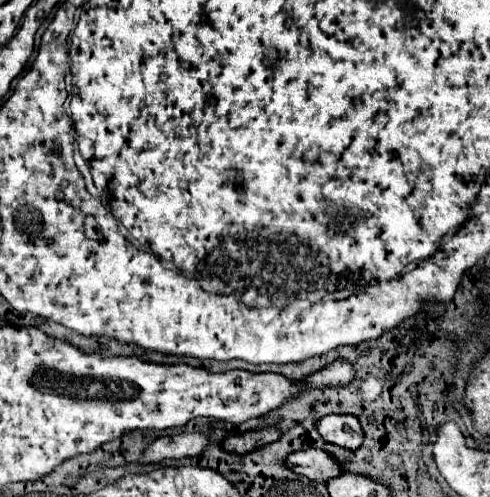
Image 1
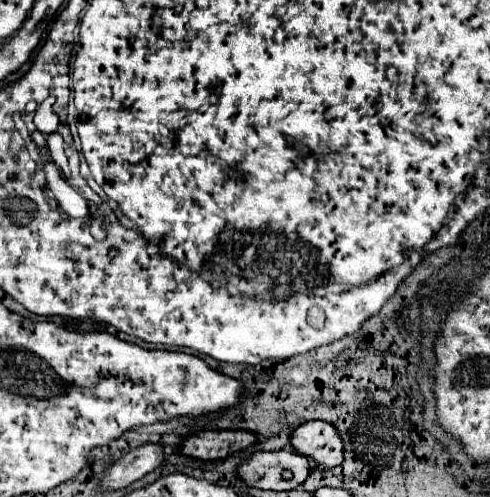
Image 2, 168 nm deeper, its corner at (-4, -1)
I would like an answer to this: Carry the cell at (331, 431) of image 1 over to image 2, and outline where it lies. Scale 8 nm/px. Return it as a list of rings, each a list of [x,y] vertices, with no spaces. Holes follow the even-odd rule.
[[[307,421],[295,427],[289,435],[289,447],[313,459],[313,469],[325,471],[343,463],[343,443],[335,427],[325,421]]]

